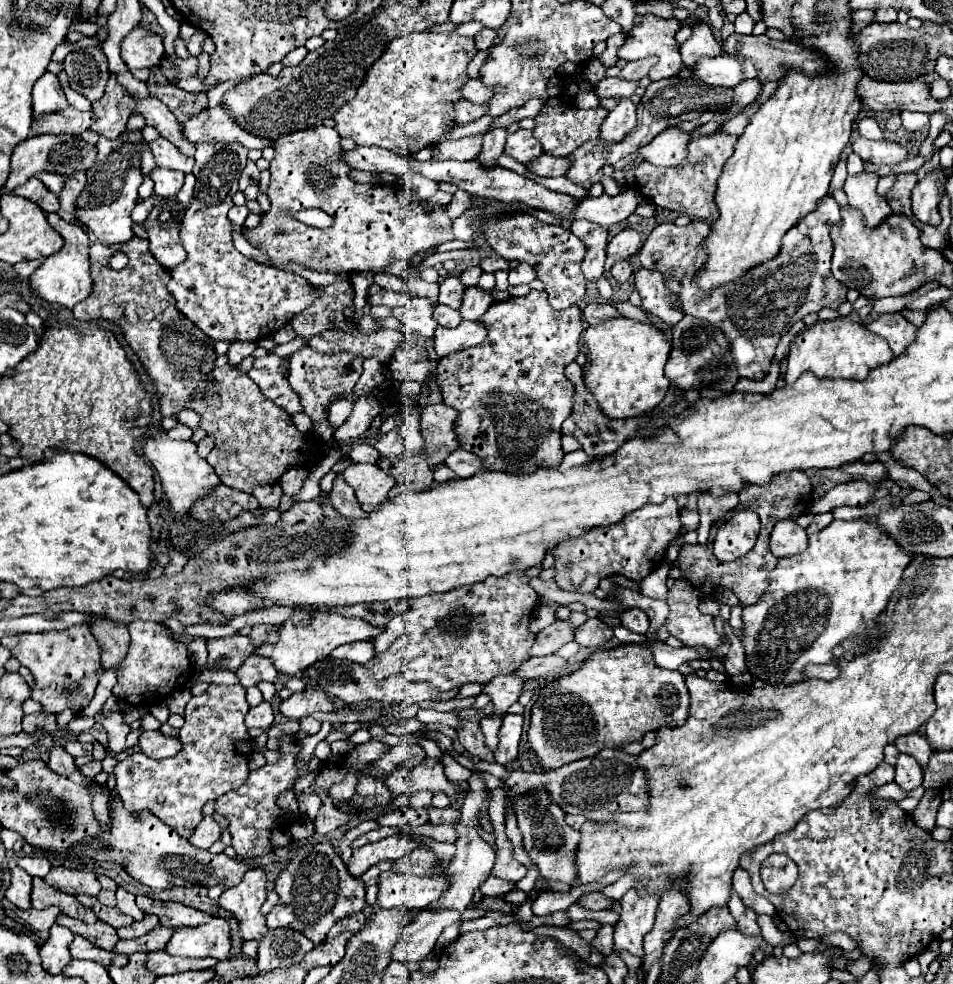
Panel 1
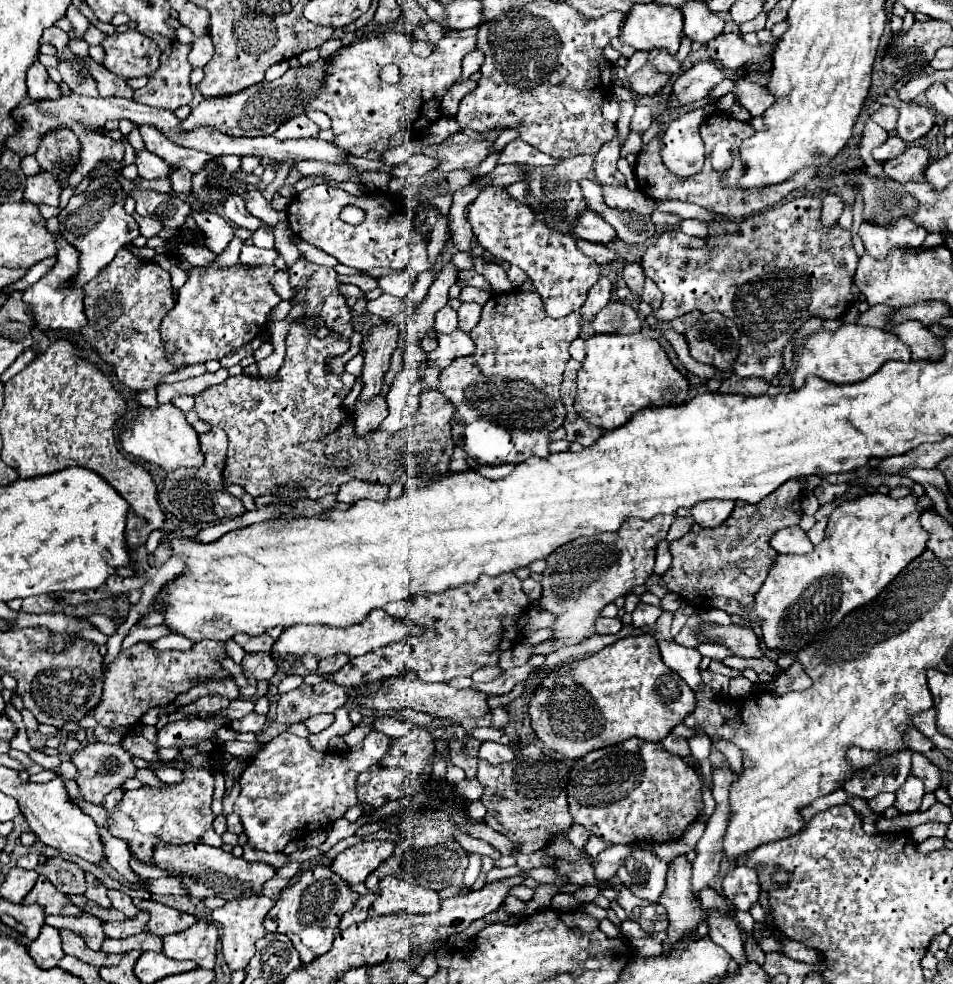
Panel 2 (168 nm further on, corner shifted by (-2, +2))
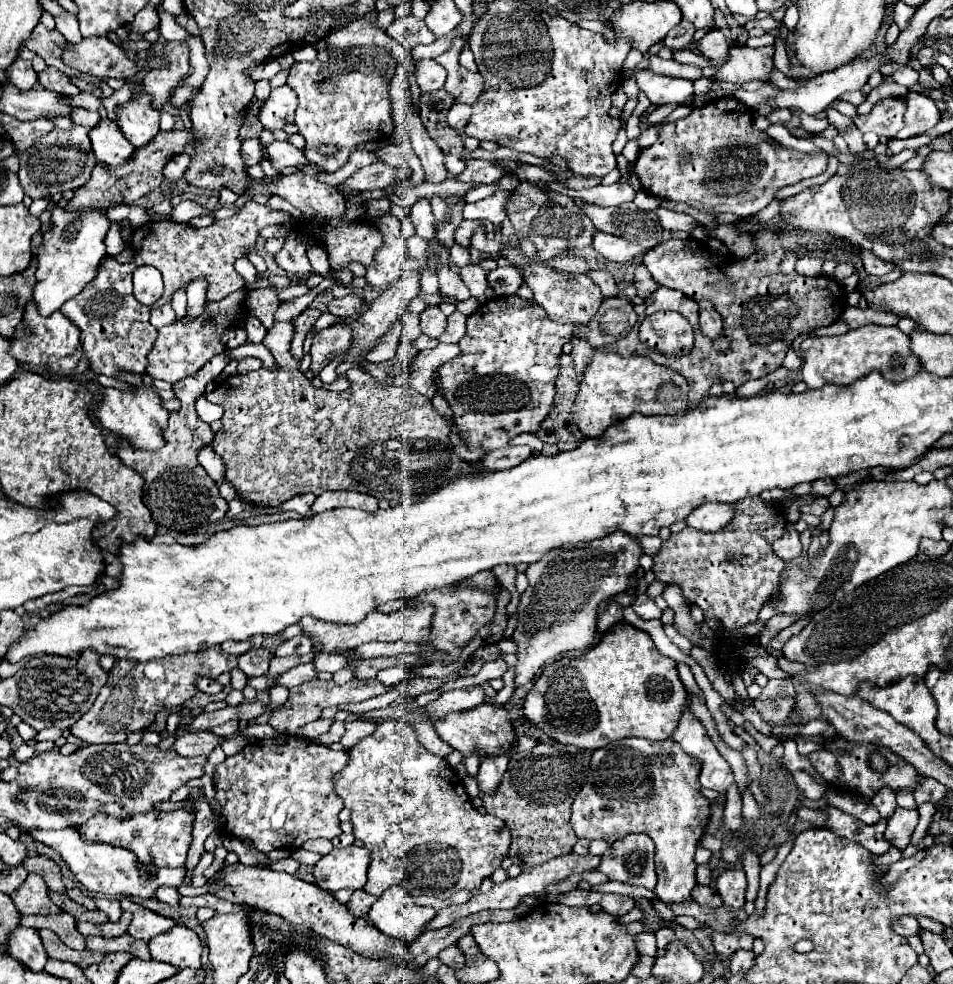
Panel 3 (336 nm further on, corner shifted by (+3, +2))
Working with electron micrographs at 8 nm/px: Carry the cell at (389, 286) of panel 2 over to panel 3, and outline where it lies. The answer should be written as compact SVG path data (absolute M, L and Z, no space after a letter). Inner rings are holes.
M385 214L379 220L379 228L385 234L385 246L377 252L375 266L367 270L365 280L381 292L403 274L403 264L407 260L407 240L403 238L399 224L399 218L393 214Z

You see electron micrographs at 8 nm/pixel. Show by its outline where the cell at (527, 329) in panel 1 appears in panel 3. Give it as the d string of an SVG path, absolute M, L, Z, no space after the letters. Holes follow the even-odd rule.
M517 294L495 296L467 318L467 334L459 342L461 354L451 362L445 362L437 374L437 388L453 410L453 424L459 428L467 450L499 450L521 432L535 432L541 428L543 420L549 418L549 412L553 410L561 348L571 340L573 330L573 324L549 320L537 302L525 302Z

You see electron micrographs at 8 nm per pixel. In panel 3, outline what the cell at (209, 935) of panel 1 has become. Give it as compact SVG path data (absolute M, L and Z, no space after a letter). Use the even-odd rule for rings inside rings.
M179 924L173 930L149 940L153 960L173 964L177 968L201 968L203 944L195 930Z

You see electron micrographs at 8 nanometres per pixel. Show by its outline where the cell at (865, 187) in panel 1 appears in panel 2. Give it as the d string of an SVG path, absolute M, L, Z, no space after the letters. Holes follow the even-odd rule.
M900 218L896 224L890 226L876 226L870 222L862 222L860 238L864 242L866 252L872 258L888 258L896 248L902 246L922 246L926 238L926 230L914 224L910 218Z

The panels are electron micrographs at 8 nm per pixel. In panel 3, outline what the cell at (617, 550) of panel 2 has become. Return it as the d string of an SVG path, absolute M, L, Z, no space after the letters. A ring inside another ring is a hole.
M613 532L603 540L549 550L539 562L527 568L529 588L521 594L519 620L513 634L517 642L519 662L515 664L515 684L529 682L535 672L557 654L571 650L583 652L593 644L595 618L599 602L609 600L629 590L629 578L639 570L639 558L643 548L637 536L625 532Z

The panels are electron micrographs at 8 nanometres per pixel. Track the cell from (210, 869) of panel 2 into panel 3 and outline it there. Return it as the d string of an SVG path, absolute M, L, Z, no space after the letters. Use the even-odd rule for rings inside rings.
M241 862L231 864L231 866L223 864L217 870L217 876L219 878L209 882L207 888L211 894L215 894L221 900L229 900L233 904L247 904L247 906L253 906L253 908L259 908L259 910L265 910L271 914L279 914L289 924L309 926L315 930L315 934L335 940L335 942L347 946L349 950L353 950L355 954L361 954L367 958L399 956L401 964L407 964L411 960L411 954L401 940L395 940L395 938L389 938L389 936L377 932L377 928L369 926L365 918L353 918L353 914L349 914L345 904L337 902L329 892L321 890L317 884L303 882L297 876L291 876L285 872L275 872L271 868L245 866Z

